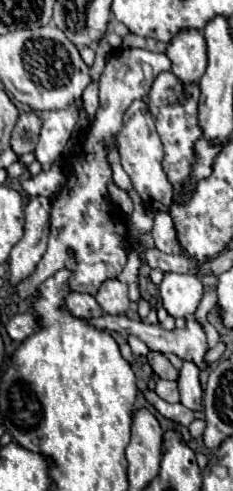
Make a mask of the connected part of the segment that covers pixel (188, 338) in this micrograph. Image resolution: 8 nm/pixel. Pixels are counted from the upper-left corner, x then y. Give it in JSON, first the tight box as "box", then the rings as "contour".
{"box":[91,315,207,369],"contour":[[[105,315],[105,317],[99,317],[99,319],[91,319],[91,323],[93,323],[95,327],[99,327],[99,329],[117,331],[117,333],[123,333],[123,335],[135,335],[135,337],[141,339],[151,351],[175,353],[175,355],[181,357],[181,359],[191,359],[191,361],[195,361],[195,363],[199,365],[199,369],[203,369],[203,367],[205,367],[203,355],[205,355],[205,351],[207,351],[207,337],[205,337],[205,331],[203,331],[201,323],[199,323],[193,315],[189,315],[185,321],[187,321],[187,323],[185,323],[183,329],[165,331],[165,329],[161,329],[161,325],[149,325],[149,323],[141,321],[141,319],[139,319],[139,321],[133,321],[133,319],[125,317],[125,315]]]}

